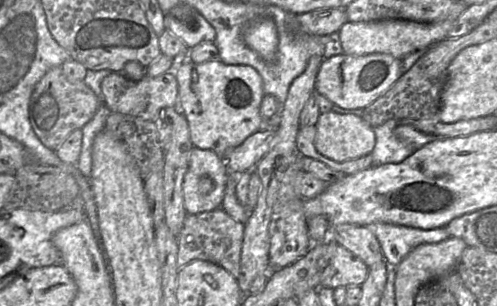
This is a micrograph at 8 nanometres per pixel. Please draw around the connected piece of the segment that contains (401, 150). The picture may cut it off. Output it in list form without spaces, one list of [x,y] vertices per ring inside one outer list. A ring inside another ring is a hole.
[[[390,119],[380,126],[373,128],[375,146],[372,151],[373,165],[400,163],[415,150],[414,146],[396,137],[394,130],[399,120]]]

